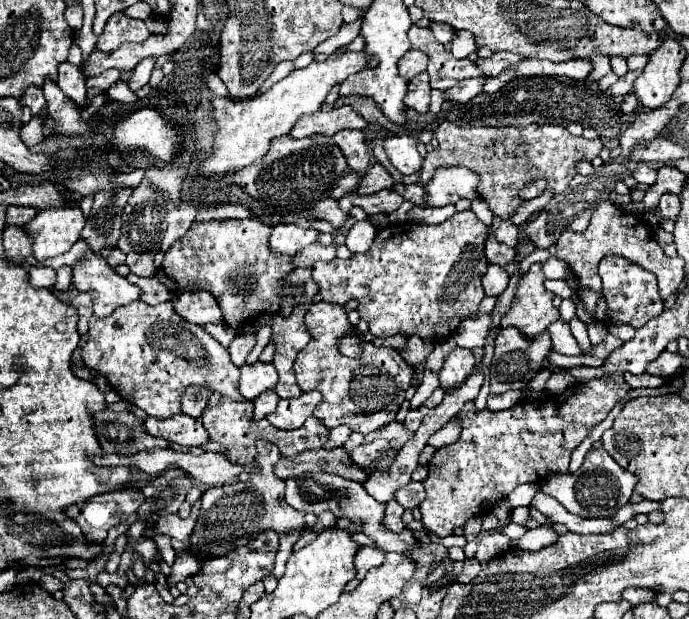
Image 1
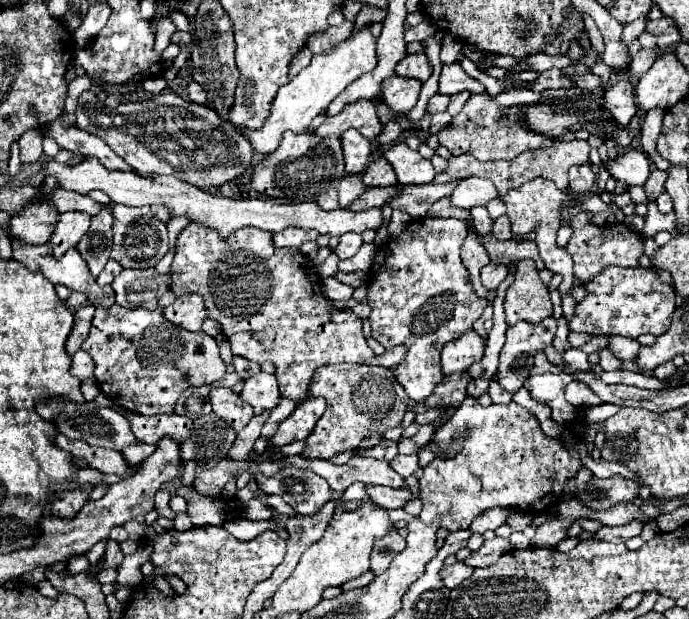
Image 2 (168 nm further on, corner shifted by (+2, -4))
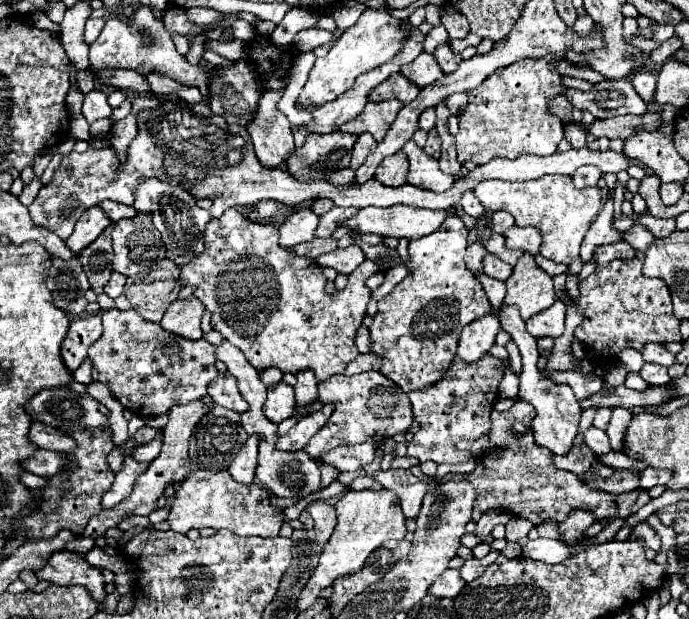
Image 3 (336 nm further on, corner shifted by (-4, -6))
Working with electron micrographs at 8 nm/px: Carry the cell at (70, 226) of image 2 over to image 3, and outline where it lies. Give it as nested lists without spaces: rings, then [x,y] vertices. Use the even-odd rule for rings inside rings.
[[[93,207],[93,209],[85,211],[85,215],[81,215],[81,219],[77,221],[77,227],[73,229],[73,235],[65,241],[67,247],[73,253],[83,251],[87,245],[91,245],[103,233],[103,229],[109,223],[111,223],[109,217],[99,207]]]

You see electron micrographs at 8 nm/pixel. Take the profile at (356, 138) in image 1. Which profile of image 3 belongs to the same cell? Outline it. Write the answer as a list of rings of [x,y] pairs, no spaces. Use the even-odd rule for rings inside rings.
[[[361,133],[361,135],[357,137],[357,141],[355,141],[355,147],[353,147],[351,169],[357,171],[357,169],[363,165],[365,157],[367,157],[369,153],[375,151],[375,147],[377,147],[377,141],[373,139],[373,135],[369,135],[369,133]]]

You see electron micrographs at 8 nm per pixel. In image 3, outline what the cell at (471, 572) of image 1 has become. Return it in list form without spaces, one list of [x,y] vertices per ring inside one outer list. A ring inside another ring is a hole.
[[[447,569],[441,577],[435,579],[435,583],[429,587],[429,593],[437,595],[437,597],[451,597],[455,599],[459,595],[459,591],[463,589],[465,581],[459,575],[459,569]]]

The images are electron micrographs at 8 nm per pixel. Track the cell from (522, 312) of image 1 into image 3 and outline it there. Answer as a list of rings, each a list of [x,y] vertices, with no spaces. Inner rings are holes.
[[[525,253],[513,267],[513,275],[507,279],[505,305],[517,305],[521,317],[529,317],[549,309],[555,301],[553,281],[547,271],[543,271],[533,255]]]

